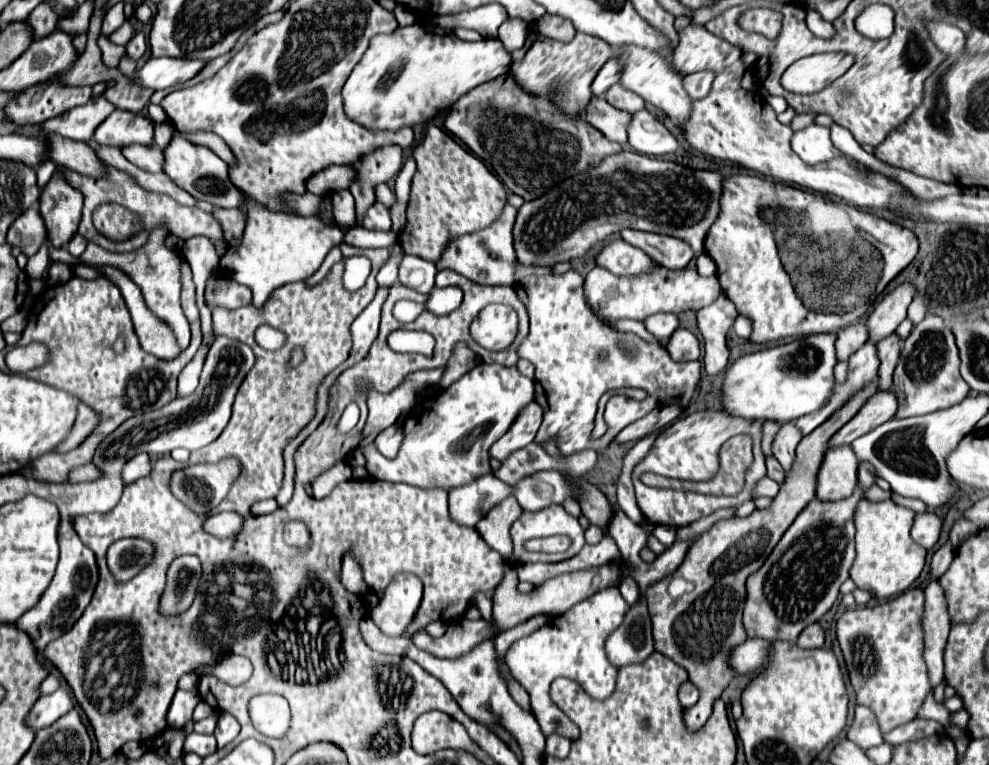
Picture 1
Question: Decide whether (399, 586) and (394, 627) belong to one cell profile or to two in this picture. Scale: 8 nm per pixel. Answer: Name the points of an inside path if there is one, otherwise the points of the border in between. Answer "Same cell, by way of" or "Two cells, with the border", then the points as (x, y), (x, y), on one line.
Same cell, by way of (397, 607)

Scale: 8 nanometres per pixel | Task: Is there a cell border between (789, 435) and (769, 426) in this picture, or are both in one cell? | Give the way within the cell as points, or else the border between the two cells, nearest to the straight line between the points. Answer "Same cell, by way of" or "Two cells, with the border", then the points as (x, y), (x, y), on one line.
Two cells, with the border (773, 455), (773, 440), (775, 440), (775, 434), (779, 432), (779, 428), (781, 428), (780, 425)

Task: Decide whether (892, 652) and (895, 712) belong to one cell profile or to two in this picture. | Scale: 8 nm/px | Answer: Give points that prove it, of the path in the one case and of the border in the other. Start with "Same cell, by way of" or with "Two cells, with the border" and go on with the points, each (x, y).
Same cell, by way of (891, 710)

